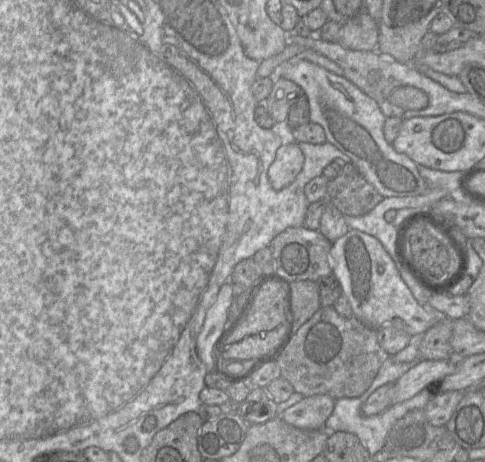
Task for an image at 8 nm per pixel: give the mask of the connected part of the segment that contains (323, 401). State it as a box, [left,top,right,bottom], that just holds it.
[277,395,335,429]

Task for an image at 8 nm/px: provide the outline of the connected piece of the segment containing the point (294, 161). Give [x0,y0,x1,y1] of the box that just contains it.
[268,140,304,190]

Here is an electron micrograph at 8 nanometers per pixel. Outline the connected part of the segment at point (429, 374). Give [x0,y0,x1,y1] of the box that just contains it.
[393,359,456,404]

